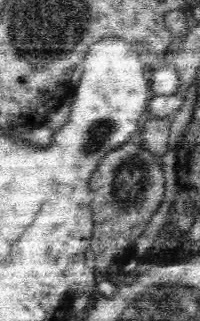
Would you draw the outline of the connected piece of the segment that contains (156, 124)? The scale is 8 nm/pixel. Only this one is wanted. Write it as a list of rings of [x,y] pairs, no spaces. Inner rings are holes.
[[[168,117],[148,118],[136,141],[157,158],[162,158],[168,151],[168,134],[172,123],[173,120]]]

